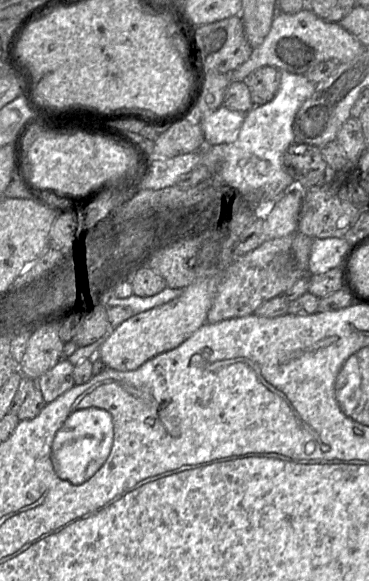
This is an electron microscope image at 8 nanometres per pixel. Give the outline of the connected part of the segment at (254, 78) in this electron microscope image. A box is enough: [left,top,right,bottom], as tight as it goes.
[243,66,281,105]

